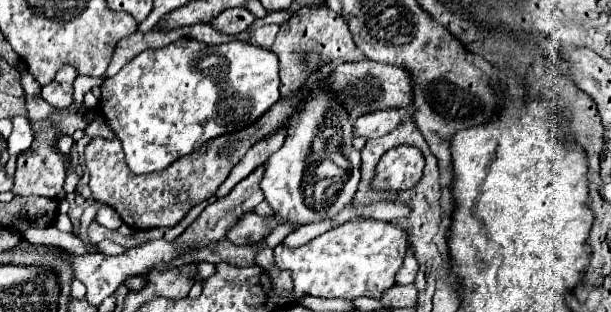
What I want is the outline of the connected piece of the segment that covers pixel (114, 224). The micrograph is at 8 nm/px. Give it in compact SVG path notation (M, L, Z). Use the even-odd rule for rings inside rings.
M104 204L104 206L98 208L96 222L100 222L104 228L110 228L110 230L118 230L122 226L122 220L120 220L118 212L112 206L108 206L108 204Z

